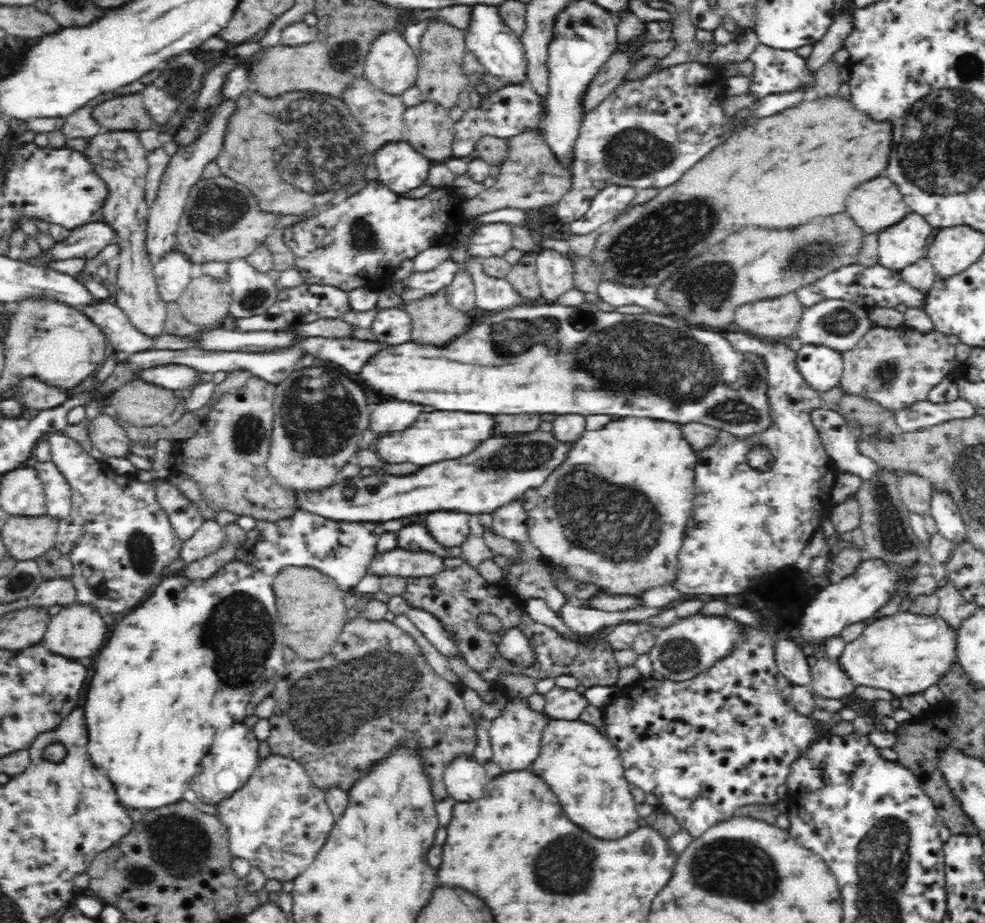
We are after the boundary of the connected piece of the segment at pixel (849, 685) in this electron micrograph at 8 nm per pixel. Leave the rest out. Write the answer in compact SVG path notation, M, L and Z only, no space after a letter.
M827 657L811 661L811 680L808 686L815 697L827 699L841 699L844 695L852 695L856 688L838 663L828 661Z

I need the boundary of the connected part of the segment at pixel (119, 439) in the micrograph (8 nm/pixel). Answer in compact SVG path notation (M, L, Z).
M100 414L87 421L90 441L103 456L126 458L130 454L127 430L116 423L115 417Z

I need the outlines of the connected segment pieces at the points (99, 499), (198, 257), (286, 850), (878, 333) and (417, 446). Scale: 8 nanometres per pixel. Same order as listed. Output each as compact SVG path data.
M65 431L47 435L46 439L52 450L51 462L54 462L73 490L71 514L59 522L54 548L72 561L73 575L70 579L76 590L76 604L90 606L100 616L120 614L128 608L136 608L162 580L162 570L181 553L183 540L174 531L170 514L158 502L154 486L141 480L130 480L128 476L120 476L116 472L104 474L104 470L98 470L104 464L92 458L73 438L66 436Z
M200 178L190 190L186 206L178 220L176 242L173 250L182 253L193 264L208 262L230 263L246 259L264 243L276 224L275 213L262 212L256 198L246 186L230 178Z
M280 755L261 759L249 781L236 793L221 800L217 805L220 822L228 827L229 852L247 858L253 866L259 866L266 878L275 878L282 883L295 879L317 857L327 838L332 834L336 822L325 797L325 791L313 783L313 778L297 760Z
M868 327L852 350L842 355L843 372L839 388L846 396L862 397L874 401L892 414L928 400L934 386L940 384L950 372L951 363L957 356L955 346L948 343L940 331L920 333L912 327Z
M422 412L418 420L404 430L384 432L377 437L376 455L386 464L410 462L419 467L454 460L471 454L476 447L490 438L492 415L482 413L446 414L446 412Z

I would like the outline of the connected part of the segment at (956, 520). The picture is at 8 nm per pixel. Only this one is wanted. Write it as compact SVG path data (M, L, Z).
M933 492L930 516L934 518L937 532L951 540L953 546L967 542L967 527L959 514L958 505L950 495Z

